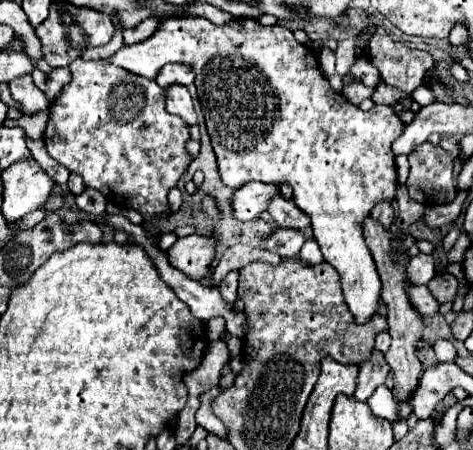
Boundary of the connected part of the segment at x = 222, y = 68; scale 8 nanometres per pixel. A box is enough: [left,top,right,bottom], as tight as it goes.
[111,16,403,324]

